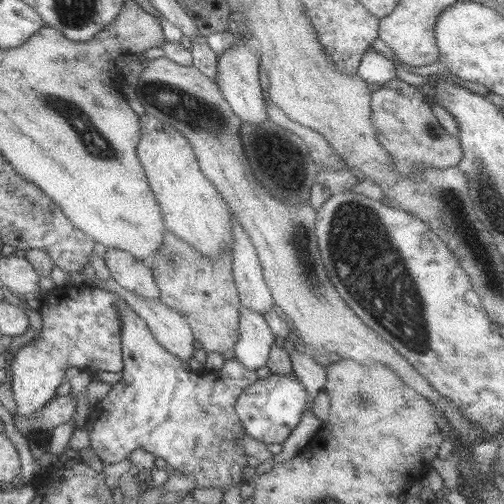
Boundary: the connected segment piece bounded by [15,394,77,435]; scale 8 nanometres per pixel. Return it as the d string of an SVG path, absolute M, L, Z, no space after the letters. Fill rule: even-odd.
M72 395L56 396L44 405L41 411L31 418L15 416L15 427L23 434L49 433L59 424L69 422L76 414L77 403Z

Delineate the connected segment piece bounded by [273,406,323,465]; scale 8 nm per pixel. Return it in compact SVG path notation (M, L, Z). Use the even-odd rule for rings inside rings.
M307 406L306 411L295 429L288 435L288 438L282 443L282 451L273 455L275 465L288 462L296 456L298 450L302 450L308 441L318 432L318 428L322 426L322 420L314 417L314 413L310 411L311 406Z

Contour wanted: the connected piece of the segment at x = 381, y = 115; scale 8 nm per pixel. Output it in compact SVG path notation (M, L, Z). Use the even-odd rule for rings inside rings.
M399 78L389 80L374 91L371 96L371 124L376 128L376 137L378 143L390 153L392 163L396 165L394 171L398 175L406 179L414 179L418 177L418 172L426 171L426 169L444 170L449 167L456 167L462 161L462 147L460 147L460 139L454 137L446 131L430 105L425 101L423 92L419 87L410 85Z

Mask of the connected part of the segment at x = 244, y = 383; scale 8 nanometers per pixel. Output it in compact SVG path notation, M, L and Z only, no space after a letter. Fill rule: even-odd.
M122 297L117 300L116 305L122 323L122 378L111 386L110 393L98 403L102 412L92 422L92 430L89 431L90 446L102 461L108 463L120 462L134 450L151 452L155 457L162 457L167 462L168 473L192 473L196 488L222 487L226 494L228 487L242 483L246 477L242 473L242 467L248 465L247 454L240 444L240 438L246 432L237 416L235 404L240 393L258 380L256 371L230 359L221 372L213 370L206 372L205 377L198 376L194 371L185 368L181 359L168 352L156 340L143 318L130 308Z

